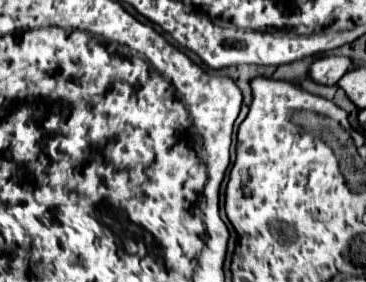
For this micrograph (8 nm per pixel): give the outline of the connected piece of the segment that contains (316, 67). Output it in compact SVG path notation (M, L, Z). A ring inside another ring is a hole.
M346 56L318 58L310 66L310 78L318 84L332 86L348 72L348 68L350 68L350 58L346 58Z

